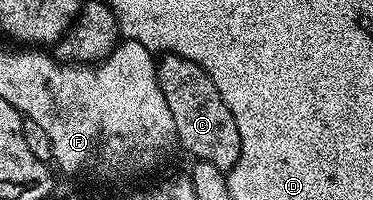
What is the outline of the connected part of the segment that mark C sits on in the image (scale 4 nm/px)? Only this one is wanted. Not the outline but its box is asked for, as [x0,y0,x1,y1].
[157,52,240,170]

